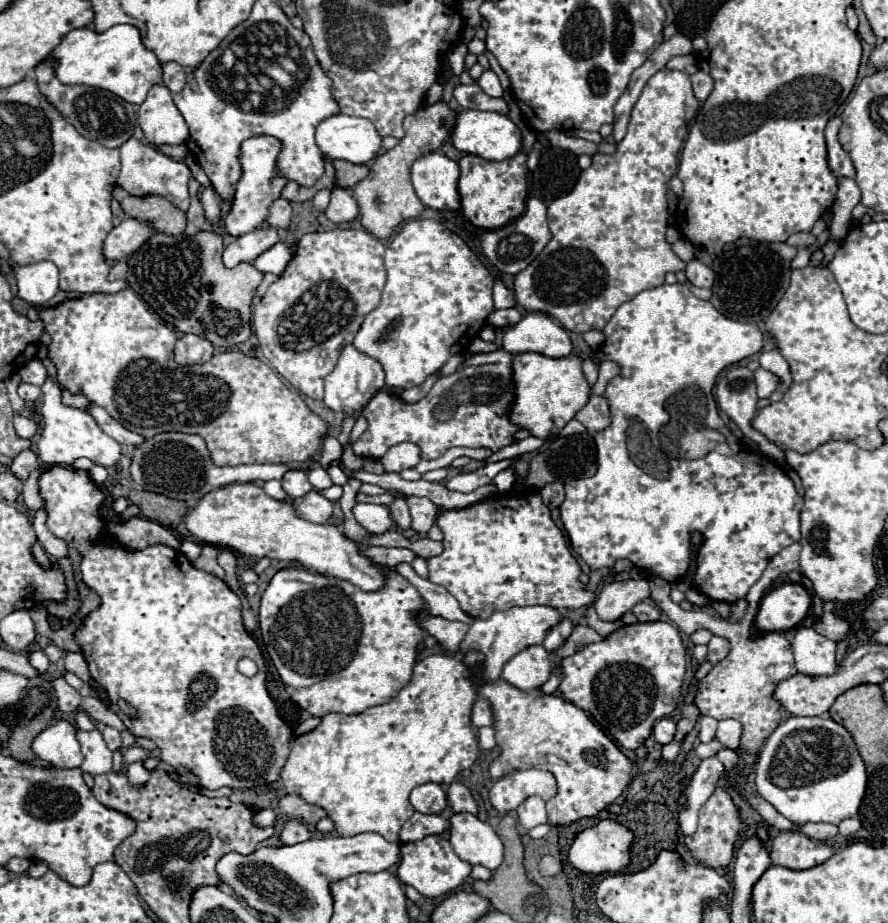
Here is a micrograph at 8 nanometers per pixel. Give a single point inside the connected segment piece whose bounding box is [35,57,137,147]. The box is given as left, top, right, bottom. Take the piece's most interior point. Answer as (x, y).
(99, 115)

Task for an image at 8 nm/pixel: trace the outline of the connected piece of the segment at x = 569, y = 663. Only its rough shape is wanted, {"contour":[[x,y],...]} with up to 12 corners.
{"contour":[[623,625],[561,659],[559,691],[623,749],[675,711],[677,627]]}

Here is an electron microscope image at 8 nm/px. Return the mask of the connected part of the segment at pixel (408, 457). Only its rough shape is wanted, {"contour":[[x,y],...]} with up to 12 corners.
{"contour":[[399,443],[381,459],[385,471],[395,473],[415,467],[421,449]]}

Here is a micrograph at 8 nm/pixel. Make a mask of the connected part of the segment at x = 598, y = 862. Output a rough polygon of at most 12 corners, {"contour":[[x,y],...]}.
{"contour":[[613,819],[575,835],[569,863],[587,875],[631,861],[633,833]]}

